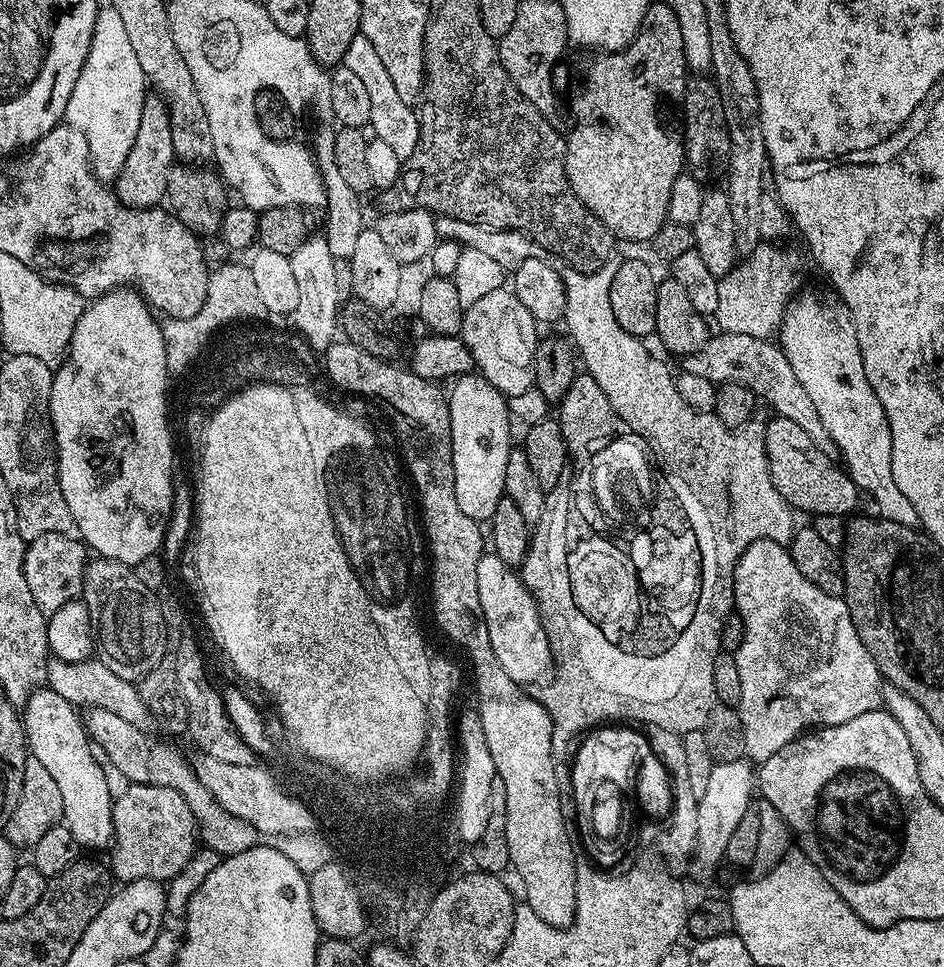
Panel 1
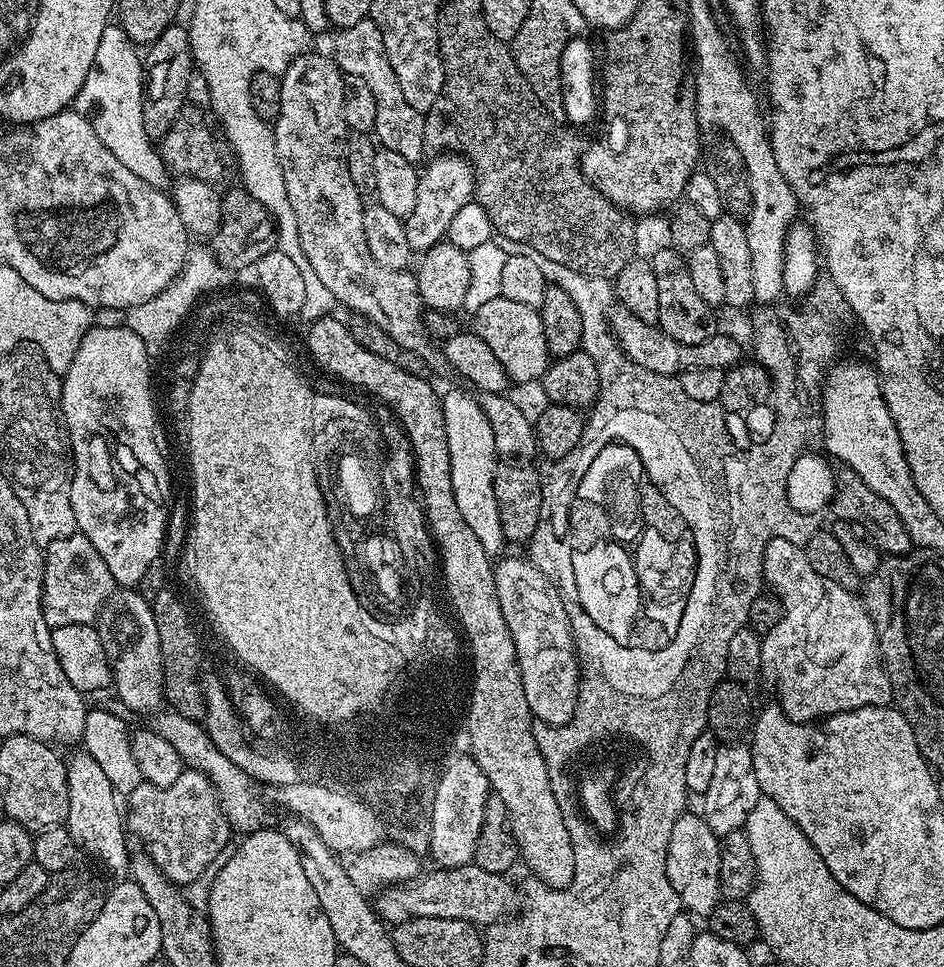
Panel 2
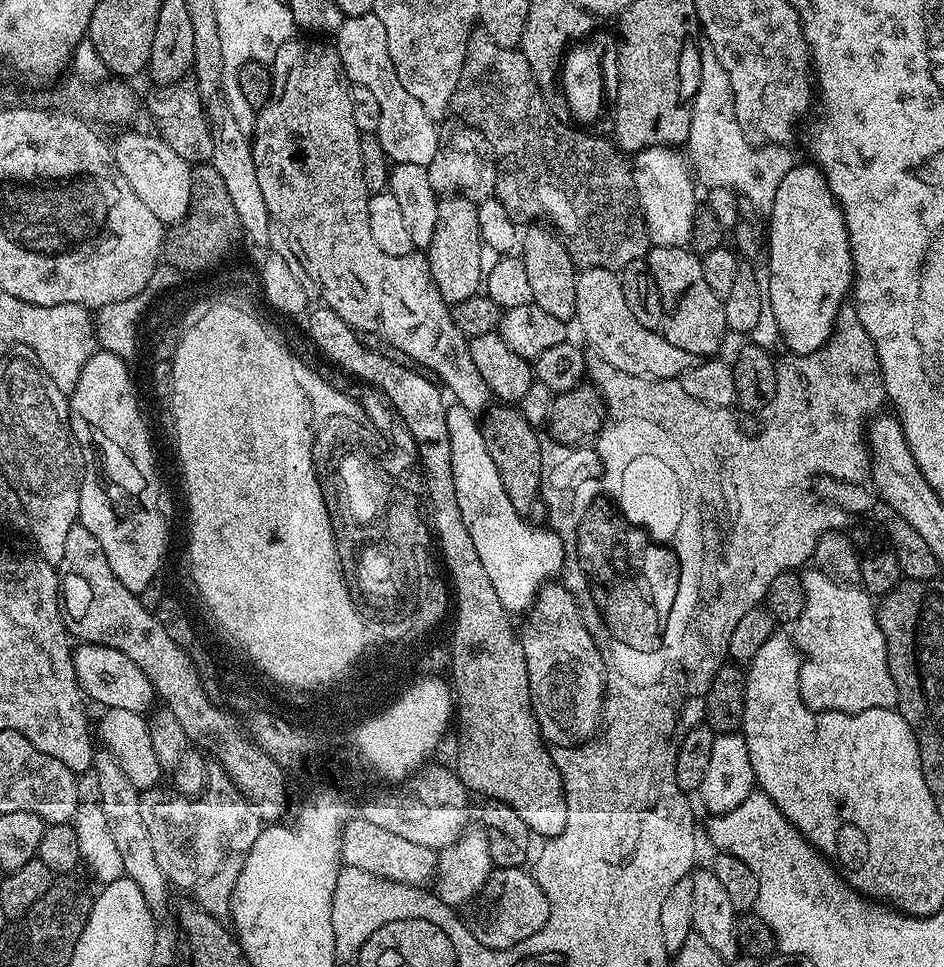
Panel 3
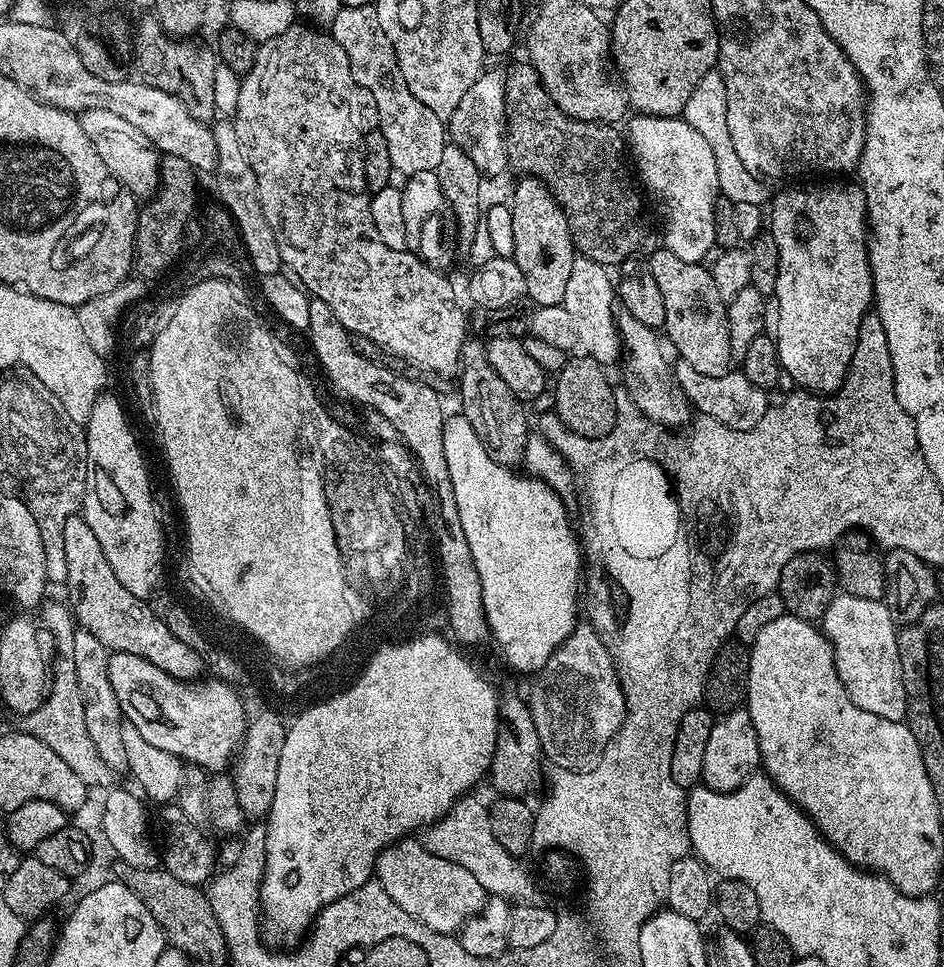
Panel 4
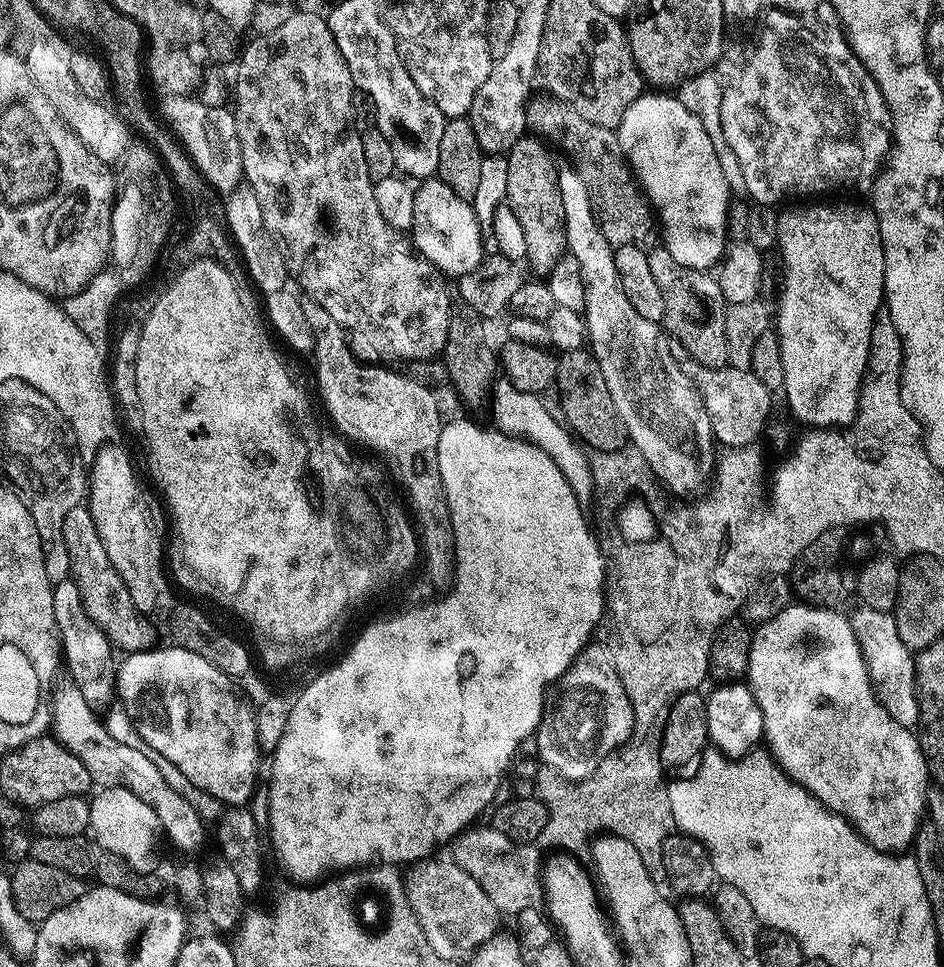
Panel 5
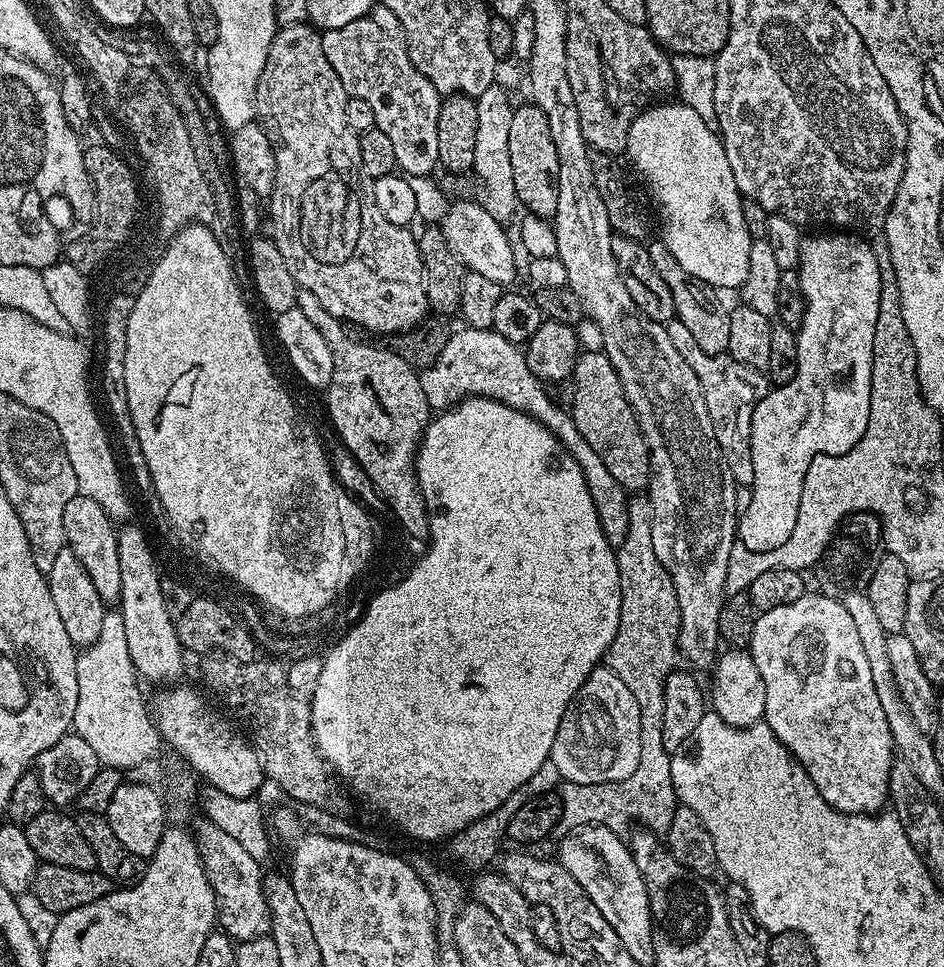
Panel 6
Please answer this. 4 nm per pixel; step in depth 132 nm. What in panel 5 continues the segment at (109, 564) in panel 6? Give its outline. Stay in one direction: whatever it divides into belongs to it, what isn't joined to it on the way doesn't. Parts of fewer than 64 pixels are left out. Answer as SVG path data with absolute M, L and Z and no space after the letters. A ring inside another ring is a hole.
M87 503L74 506L74 510L66 513L62 538L66 538L66 551L70 554L71 579L76 581L90 618L94 618L96 625L108 636L108 641L117 649L124 648L125 653L143 652L153 647L157 643L157 629L145 623L143 614L130 598L130 590L126 590L126 582L118 578L118 570L114 570L106 554L106 546L98 536L98 526L94 524Z

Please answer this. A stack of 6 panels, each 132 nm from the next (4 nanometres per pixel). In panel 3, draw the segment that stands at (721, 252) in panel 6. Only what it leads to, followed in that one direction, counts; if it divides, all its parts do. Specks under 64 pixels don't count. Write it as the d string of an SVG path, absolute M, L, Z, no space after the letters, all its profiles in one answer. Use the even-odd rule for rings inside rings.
M661 146L643 148L634 156L632 177L636 183L640 209L648 227L648 239L653 245L683 248L692 238L692 227L698 211L696 184L692 181L693 169L685 153L683 156L680 152L683 151L672 146Z

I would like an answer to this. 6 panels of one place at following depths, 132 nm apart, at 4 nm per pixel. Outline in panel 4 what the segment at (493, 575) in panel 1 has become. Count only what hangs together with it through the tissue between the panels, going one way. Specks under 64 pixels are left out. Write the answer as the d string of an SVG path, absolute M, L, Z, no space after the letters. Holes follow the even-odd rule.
M587 622L577 623L576 629L572 631L568 637L554 650L554 654L550 654L550 658L546 662L546 666L542 666L540 671L535 673L532 684L532 697L527 697L526 703L532 717L534 718L534 726L538 730L538 738L540 739L540 751L545 757L548 756L551 762L557 768L569 768L575 772L583 772L585 768L593 768L600 761L601 754L606 750L606 746L618 734L618 730L624 721L624 691L620 685L620 676L616 673L616 663L612 660L612 655L606 650L606 646L602 642L602 638L598 638L598 634L592 629L591 624Z

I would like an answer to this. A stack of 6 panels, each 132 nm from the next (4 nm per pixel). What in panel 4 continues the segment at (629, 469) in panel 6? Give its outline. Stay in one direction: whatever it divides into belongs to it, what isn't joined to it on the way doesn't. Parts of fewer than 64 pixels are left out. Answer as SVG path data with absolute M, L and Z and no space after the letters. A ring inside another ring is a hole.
M576 355L566 361L560 372L555 373L555 412L562 418L566 427L574 430L574 434L597 440L610 434L610 430L616 425L618 396L617 393L612 393L612 384L604 373L607 372L605 365L598 363L593 356Z

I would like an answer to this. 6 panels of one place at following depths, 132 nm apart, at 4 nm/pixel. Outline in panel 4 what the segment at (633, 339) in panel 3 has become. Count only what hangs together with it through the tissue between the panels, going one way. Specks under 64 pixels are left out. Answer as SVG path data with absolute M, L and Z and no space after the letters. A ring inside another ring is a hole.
M577 255L570 279L566 282L566 298L563 306L571 315L578 333L578 345L583 355L593 356L598 363L611 366L617 363L622 348L618 343L618 297L613 277L608 277L609 269L605 265L594 262L590 258Z

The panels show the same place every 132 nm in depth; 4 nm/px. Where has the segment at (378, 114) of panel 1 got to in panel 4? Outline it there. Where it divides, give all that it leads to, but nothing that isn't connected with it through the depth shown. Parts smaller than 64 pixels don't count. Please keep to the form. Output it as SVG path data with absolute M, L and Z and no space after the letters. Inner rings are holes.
M369 3L341 8L330 31L338 46L346 50L346 58L350 58L353 85L370 90L370 94L374 94L374 102L378 102L378 130L386 138L386 150L390 150L393 169L399 175L401 172L404 178L419 172L435 172L446 143L445 121L410 94L410 86L406 86L400 73L394 46L390 46L386 30L382 30L382 25L378 23L375 7Z

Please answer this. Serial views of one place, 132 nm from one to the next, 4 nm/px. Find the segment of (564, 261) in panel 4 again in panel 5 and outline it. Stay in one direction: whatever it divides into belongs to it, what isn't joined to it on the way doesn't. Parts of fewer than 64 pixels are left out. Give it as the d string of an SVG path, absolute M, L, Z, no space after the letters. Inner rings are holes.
M525 134L512 145L506 156L508 169L506 170L506 206L518 218L522 226L522 234L526 238L526 264L529 264L537 277L547 277L554 270L558 261L566 255L566 230L564 229L564 211L562 210L562 190L558 190L558 164L552 161L543 142L536 136Z

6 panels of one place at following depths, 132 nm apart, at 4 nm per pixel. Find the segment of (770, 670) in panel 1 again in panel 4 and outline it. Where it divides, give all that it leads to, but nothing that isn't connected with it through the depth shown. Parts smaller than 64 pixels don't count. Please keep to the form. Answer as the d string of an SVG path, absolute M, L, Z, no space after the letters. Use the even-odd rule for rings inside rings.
M841 591L830 602L822 621L822 631L832 643L834 666L838 670L838 678L850 694L850 702L870 714L878 714L878 718L890 718L903 721L908 714L908 691L904 685L902 662L898 654L898 625L893 620L888 605L883 600L858 598L854 594Z

